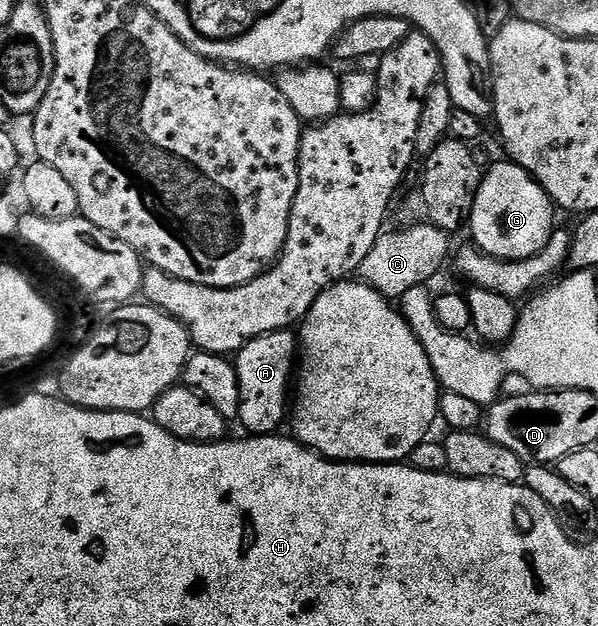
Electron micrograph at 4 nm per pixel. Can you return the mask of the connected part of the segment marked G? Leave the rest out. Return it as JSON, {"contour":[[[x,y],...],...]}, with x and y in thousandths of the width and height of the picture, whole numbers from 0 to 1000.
{"contour":[[[838,254],[806,280],[796,324],[789,324],[783,372],[793,377],[791,390],[808,404],[838,417],[890,414],[923,382],[930,355],[930,329],[903,292],[876,267],[851,254]]]}

